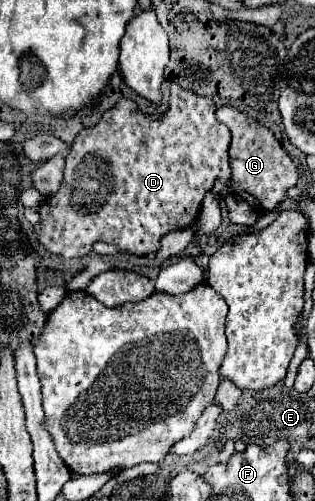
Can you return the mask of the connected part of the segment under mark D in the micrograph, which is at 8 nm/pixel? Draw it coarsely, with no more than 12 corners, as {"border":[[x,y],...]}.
{"border":[[211,97],[121,99],[39,205],[63,259],[149,255],[231,177]]}

